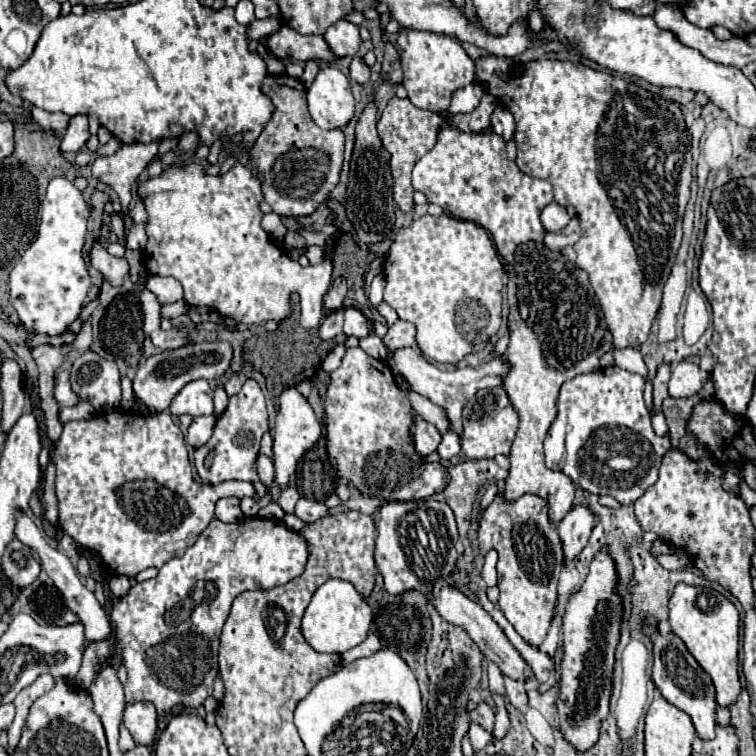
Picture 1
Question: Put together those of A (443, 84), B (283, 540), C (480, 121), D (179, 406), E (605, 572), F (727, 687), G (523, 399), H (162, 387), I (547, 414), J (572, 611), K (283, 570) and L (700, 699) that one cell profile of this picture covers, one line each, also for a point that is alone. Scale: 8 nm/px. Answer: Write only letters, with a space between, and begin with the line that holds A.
A
B K
C
D
E J
F
G I
H
L

